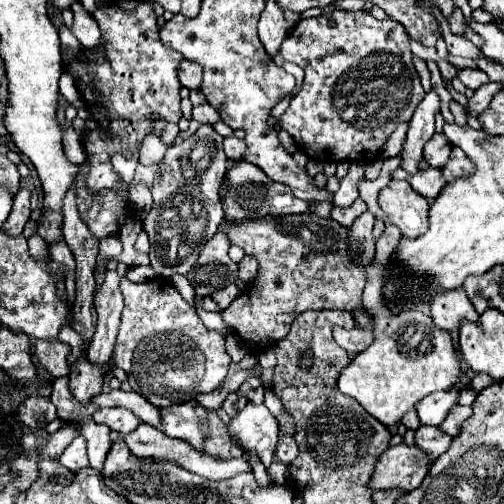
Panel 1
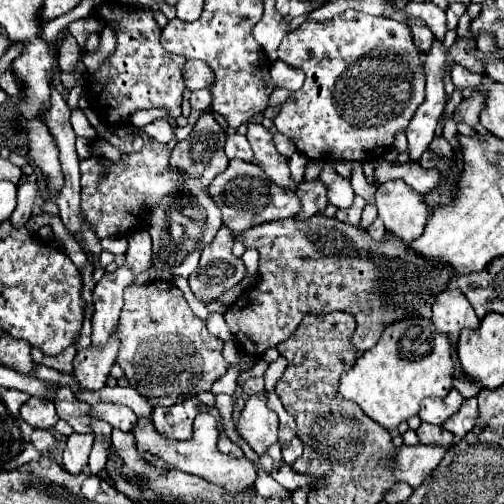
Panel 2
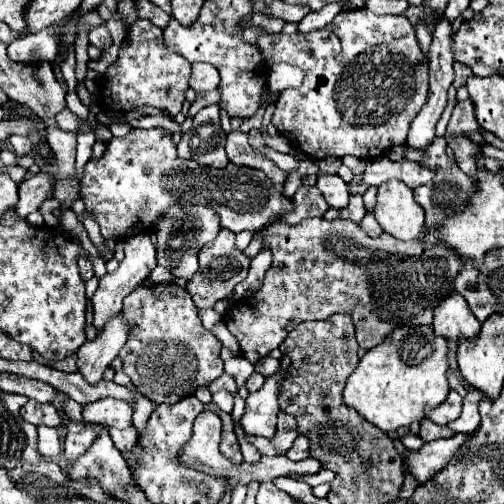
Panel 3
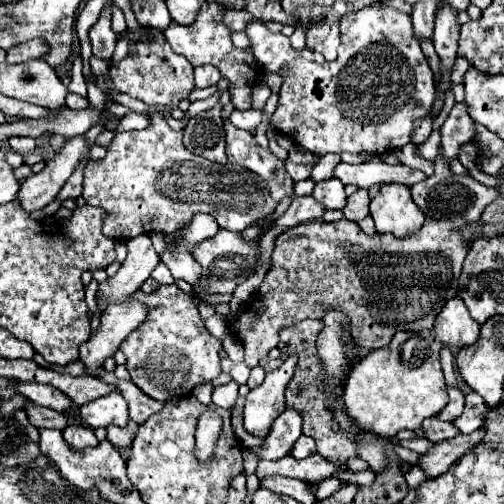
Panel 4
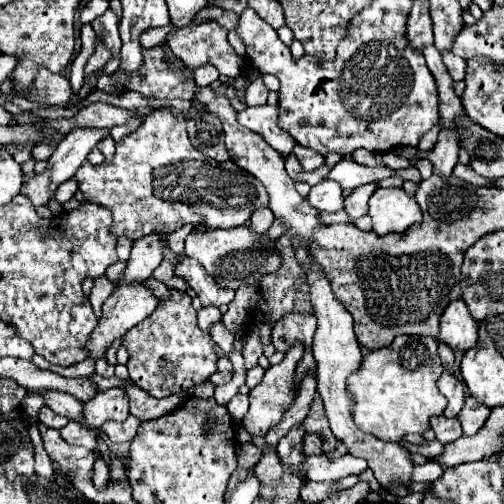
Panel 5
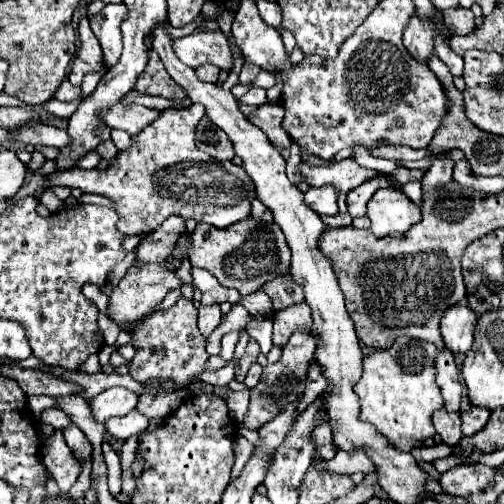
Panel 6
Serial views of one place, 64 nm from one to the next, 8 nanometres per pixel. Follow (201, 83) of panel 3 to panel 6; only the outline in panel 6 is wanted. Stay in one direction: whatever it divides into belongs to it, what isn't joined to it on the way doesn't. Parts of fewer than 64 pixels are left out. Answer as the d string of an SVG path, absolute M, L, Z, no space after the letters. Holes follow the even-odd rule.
M202 64L196 68L196 76L200 76L200 80L208 80L208 82L218 82L218 68L212 64Z

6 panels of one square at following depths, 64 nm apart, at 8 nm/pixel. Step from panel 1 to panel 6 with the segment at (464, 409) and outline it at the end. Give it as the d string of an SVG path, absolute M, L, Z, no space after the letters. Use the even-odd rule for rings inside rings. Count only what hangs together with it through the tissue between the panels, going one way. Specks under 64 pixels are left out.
M472 404L468 410L460 412L460 418L462 418L462 434L472 436L484 428L484 424L490 418L490 410L488 408L476 408Z

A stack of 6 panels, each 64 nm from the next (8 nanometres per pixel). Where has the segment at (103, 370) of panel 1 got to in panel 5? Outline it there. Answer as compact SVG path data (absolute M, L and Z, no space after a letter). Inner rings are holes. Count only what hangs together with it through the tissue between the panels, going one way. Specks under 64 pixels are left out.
M134 282L132 286L116 288L116 290L110 294L110 298L104 302L104 306L102 306L102 318L98 320L98 326L94 328L94 332L92 332L92 336L90 336L90 340L88 340L88 344L86 344L88 356L90 356L92 360L100 360L100 358L106 354L106 350L110 348L110 344L112 344L114 340L120 340L130 328L134 328L134 326L140 324L148 314L152 314L152 312L156 310L158 302L160 302L160 298L156 298L156 296L150 294L150 292L146 292L144 282Z

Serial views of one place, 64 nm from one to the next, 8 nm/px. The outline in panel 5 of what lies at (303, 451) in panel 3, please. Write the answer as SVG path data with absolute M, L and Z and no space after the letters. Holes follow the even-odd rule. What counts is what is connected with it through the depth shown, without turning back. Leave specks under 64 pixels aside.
M306 434L304 436L304 454L322 454L322 442L318 440L316 434Z

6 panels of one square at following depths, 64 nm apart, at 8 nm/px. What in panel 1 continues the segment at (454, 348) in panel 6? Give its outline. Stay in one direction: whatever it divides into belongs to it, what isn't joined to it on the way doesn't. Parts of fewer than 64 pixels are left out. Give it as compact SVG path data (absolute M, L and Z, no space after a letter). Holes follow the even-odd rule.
M462 288L440 292L432 300L432 320L442 330L454 332L460 328L462 320L476 322L478 318L478 312Z

